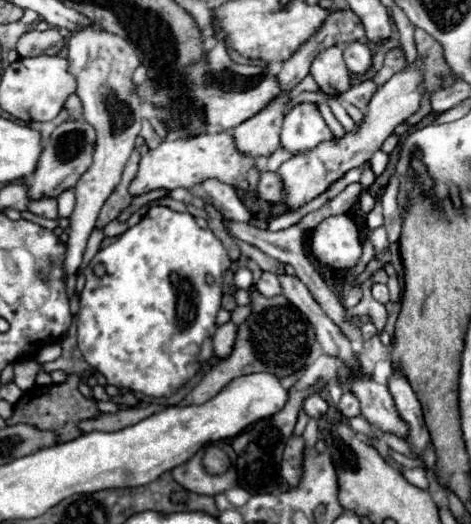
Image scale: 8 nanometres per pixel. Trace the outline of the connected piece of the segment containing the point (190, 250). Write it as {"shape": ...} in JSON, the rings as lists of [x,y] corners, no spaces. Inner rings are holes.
{"shape":[[[167,206],[149,208],[137,226],[101,248],[85,270],[85,288],[77,312],[77,340],[83,358],[97,368],[111,386],[129,388],[153,398],[171,396],[195,376],[201,362],[213,356],[211,338],[217,328],[215,316],[221,308],[223,274],[229,266],[231,260],[221,240],[209,228],[199,228],[191,214],[175,212]],[[93,262],[105,264],[105,276],[97,278],[93,274]],[[207,276],[213,278],[211,284]],[[191,344],[197,346],[197,352],[185,352]]]}

